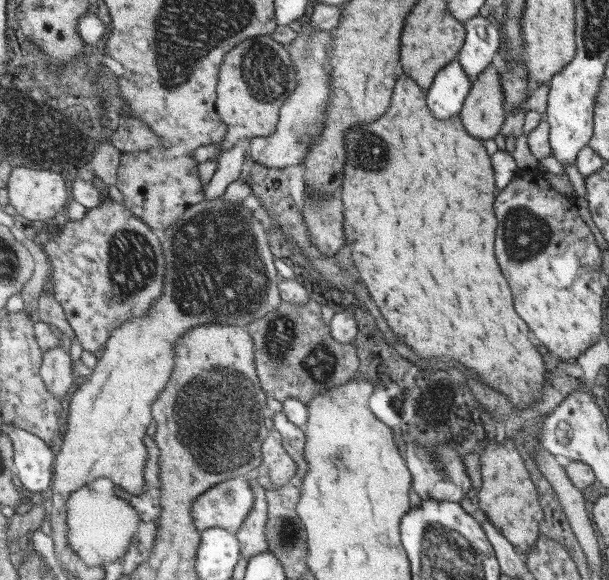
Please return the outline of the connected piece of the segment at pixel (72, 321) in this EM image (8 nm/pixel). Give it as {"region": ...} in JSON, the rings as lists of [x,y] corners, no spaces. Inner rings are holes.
{"region":[[[104,197],[103,203],[89,209],[84,218],[68,220],[62,232],[43,247],[53,270],[50,280],[56,300],[65,310],[67,322],[84,350],[98,352],[106,346],[113,332],[124,323],[145,315],[164,294],[167,264],[161,234],[136,216],[126,204]]]}

